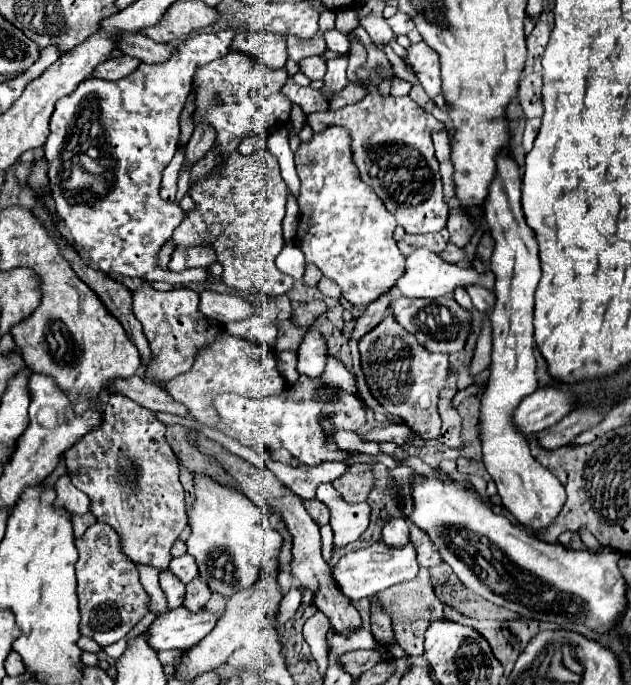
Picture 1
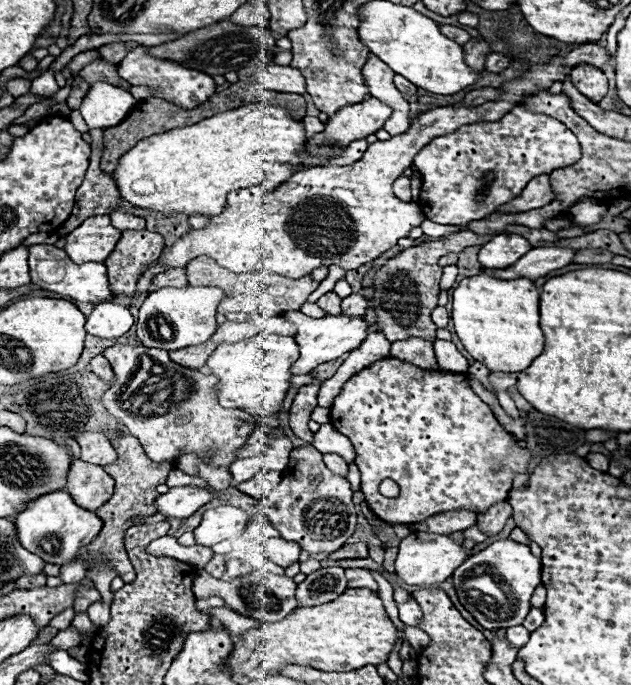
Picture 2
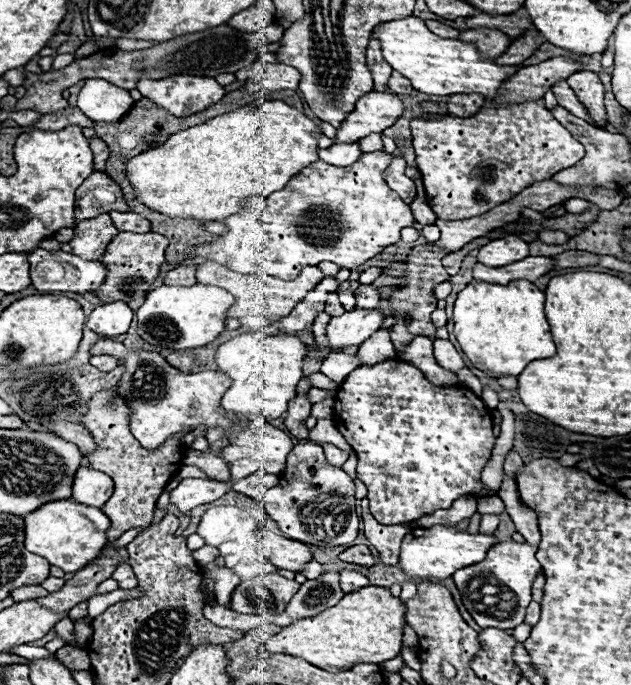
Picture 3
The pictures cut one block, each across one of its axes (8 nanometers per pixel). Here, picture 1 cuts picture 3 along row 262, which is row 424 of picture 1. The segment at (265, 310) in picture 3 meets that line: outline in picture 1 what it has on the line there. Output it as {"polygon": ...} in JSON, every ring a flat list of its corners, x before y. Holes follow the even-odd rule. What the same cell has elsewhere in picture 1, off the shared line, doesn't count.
{"polygon":[[222,332,214,344,208,344,206,348,200,348,194,356,194,364,186,374,178,374,172,380,164,382,166,392,176,400,182,402,190,416,210,428,218,428,218,412,214,408,214,396,224,392,234,392,238,396,246,398,266,398,266,396,278,396,288,386,282,374,276,368,276,352,274,348,266,344,248,342,242,338,234,338,228,332]]}

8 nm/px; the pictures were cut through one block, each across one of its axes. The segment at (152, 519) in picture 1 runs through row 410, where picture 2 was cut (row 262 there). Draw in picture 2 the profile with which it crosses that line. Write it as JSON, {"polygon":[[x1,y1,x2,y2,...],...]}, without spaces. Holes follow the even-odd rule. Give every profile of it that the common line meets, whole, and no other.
{"polygon":[[148,230,122,232,114,252,104,260,114,296,134,296,138,280,146,266,154,262,164,248,164,238]]}

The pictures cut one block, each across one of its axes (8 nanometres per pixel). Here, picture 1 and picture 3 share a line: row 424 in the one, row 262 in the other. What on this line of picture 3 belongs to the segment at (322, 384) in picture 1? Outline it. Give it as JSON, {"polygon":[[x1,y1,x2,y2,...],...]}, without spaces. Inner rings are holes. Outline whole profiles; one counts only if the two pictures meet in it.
{"polygon":[[364,152,350,166,332,166,322,160,296,174,286,188,270,194,258,218,258,198,244,202,242,212,224,220,230,228,212,246,202,246,192,256,220,262,240,274,270,274,294,280,302,268,334,262,354,270,400,240,400,230,414,224,410,206,404,204,382,180,392,154]]}

